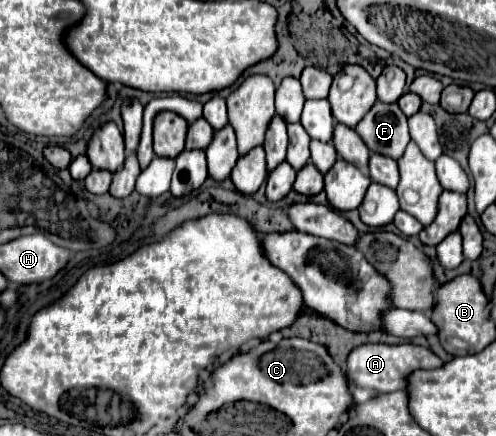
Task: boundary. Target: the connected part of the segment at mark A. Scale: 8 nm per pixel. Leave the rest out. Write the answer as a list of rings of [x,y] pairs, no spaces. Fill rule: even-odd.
[[[361,344],[353,348],[347,356],[345,376],[351,386],[371,388],[377,392],[395,392],[405,388],[405,374],[417,368],[437,368],[441,366],[441,358],[437,358],[429,348],[415,346],[415,344]]]

